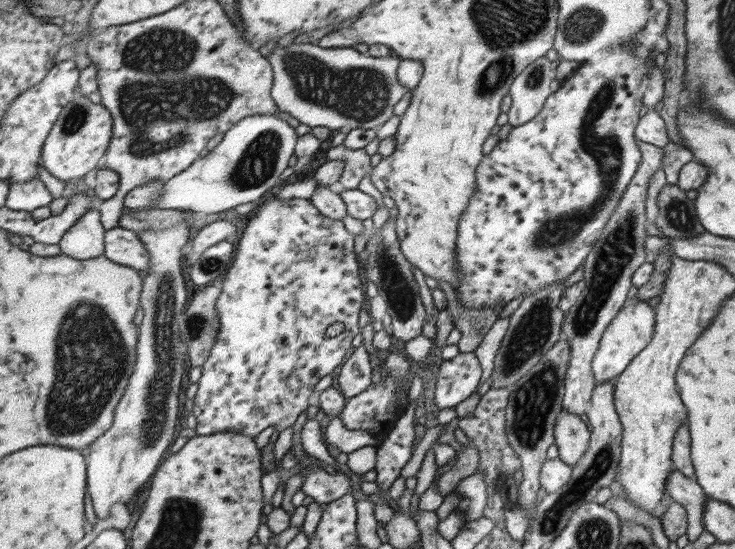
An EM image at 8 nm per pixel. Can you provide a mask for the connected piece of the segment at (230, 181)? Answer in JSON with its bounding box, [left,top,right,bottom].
[158,114,298,215]

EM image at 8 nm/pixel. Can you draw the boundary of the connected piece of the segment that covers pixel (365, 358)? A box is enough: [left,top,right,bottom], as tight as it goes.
[338,346,372,399]

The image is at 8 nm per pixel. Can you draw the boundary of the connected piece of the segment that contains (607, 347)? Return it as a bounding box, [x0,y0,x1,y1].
[592,300,655,383]

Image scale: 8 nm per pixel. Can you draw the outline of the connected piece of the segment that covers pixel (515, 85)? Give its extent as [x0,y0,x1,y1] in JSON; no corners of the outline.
[507,57,556,127]

